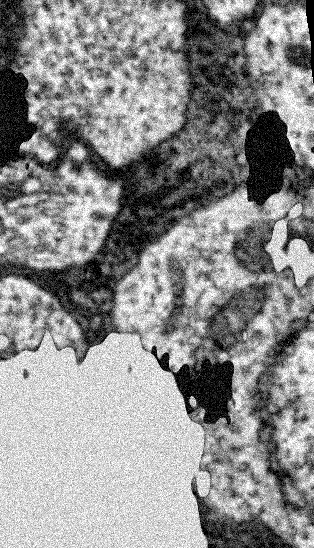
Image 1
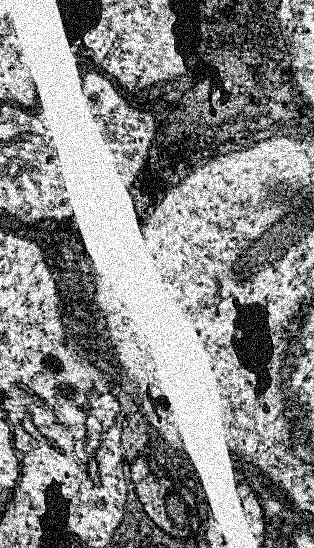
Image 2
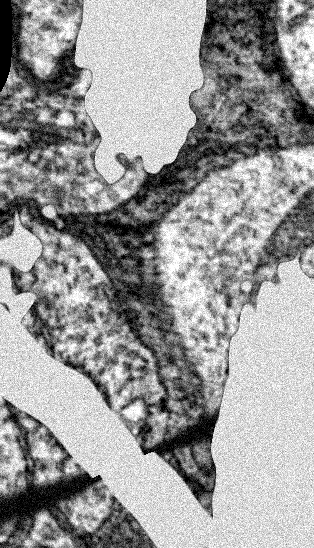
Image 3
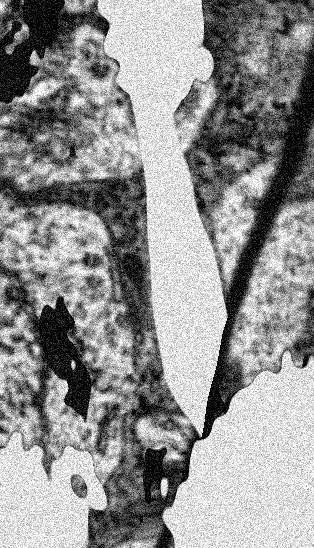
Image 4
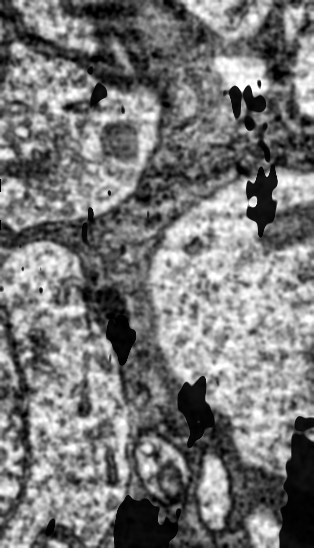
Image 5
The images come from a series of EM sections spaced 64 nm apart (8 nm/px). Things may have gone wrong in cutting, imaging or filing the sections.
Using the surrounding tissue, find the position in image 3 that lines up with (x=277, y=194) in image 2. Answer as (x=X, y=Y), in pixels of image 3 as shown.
(x=282, y=201)

